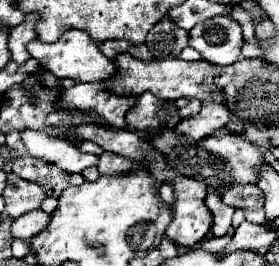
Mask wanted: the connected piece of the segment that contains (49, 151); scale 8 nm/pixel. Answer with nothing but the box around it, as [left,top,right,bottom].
[22,129,98,173]

